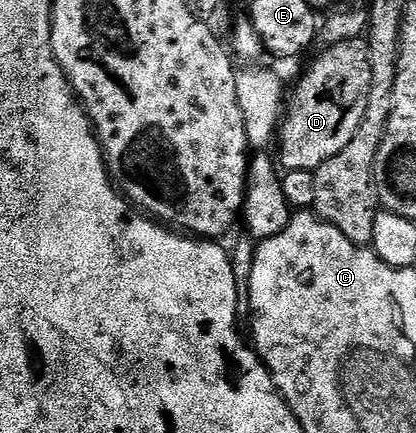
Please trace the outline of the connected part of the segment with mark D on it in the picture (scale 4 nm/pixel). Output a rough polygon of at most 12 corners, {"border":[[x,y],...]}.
{"border":[[332,43],[290,96],[284,172],[318,171],[358,140],[375,71]]}

